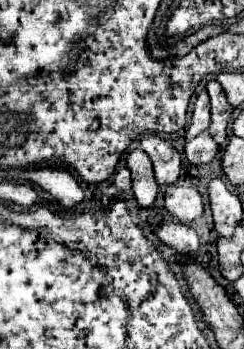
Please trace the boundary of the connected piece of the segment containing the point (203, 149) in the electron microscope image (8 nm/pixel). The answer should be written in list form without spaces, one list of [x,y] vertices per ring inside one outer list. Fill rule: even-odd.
[[[204,130],[202,134],[198,134],[196,138],[186,142],[184,152],[186,152],[188,162],[192,162],[192,164],[208,164],[208,162],[212,162],[216,158],[218,144],[212,140],[210,132]]]

